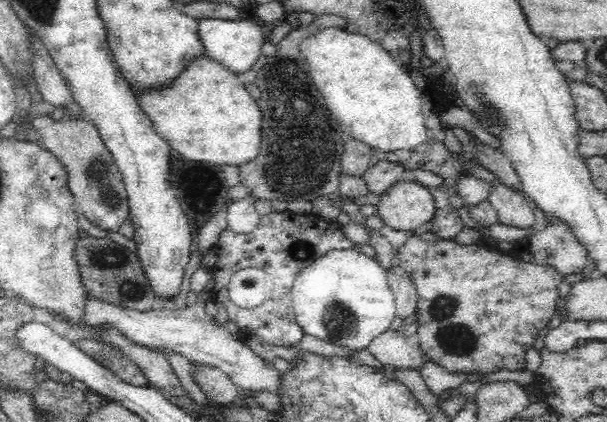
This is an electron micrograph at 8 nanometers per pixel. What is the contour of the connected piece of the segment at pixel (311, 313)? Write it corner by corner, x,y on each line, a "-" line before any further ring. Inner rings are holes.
356,250
328,251
309,267
296,275
292,287
292,308
295,322
304,335
334,344
351,351
365,350
375,337
388,331
396,318
395,294
388,282
388,275
375,259

